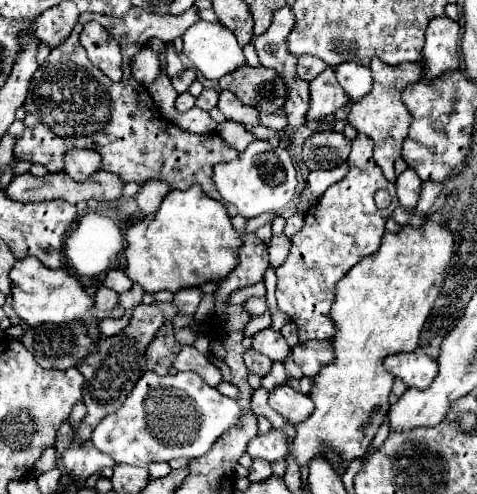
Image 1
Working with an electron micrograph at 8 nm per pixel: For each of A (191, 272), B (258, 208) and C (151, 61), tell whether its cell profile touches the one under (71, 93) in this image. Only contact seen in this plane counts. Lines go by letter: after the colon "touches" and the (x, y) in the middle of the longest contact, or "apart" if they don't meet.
A: touches (202, 190)
B: touches (213, 180)
C: touches (131, 72)

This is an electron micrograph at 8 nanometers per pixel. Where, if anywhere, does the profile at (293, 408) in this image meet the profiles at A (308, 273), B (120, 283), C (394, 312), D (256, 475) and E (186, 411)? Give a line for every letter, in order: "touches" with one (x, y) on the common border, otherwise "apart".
A: apart
B: apart
C: touches (311, 412)
D: apart
E: apart

